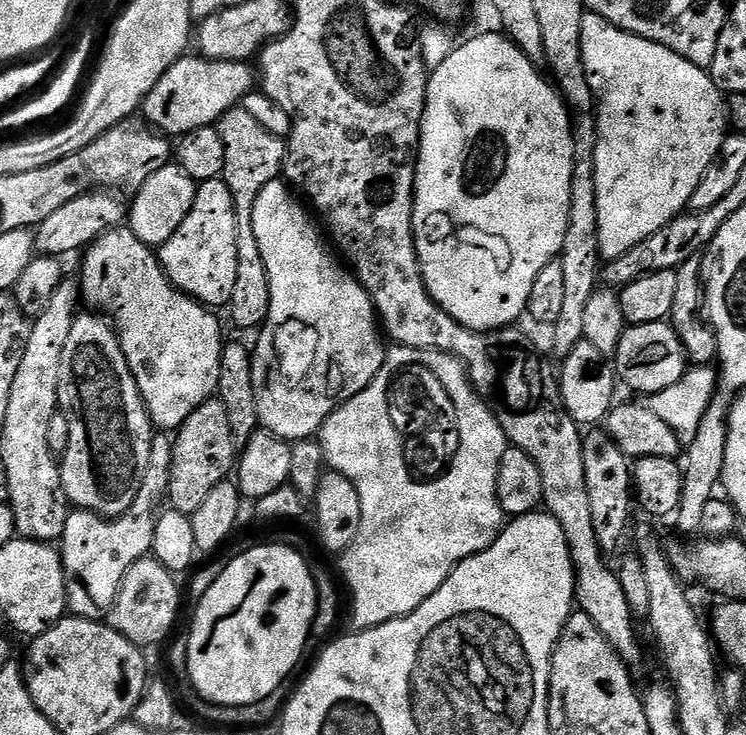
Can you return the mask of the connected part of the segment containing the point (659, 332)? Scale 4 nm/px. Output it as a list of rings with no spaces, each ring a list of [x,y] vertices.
[[[671,323],[633,324],[624,329],[622,342],[618,342],[614,357],[614,371],[621,381],[624,380],[636,392],[651,394],[674,386],[688,371],[690,361],[680,345],[680,339]]]

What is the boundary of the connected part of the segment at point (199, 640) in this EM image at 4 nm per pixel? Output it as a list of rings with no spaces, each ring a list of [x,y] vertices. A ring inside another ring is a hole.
[[[260,544],[257,548],[248,548],[241,556],[236,556],[220,573],[216,576],[216,581],[204,592],[204,597],[200,600],[200,605],[196,608],[196,617],[192,620],[192,633],[188,636],[188,666],[186,675],[192,679],[192,684],[196,687],[196,692],[202,699],[208,700],[209,705],[222,708],[237,708],[247,704],[256,704],[260,700],[266,700],[277,695],[276,692],[284,684],[284,679],[296,668],[296,663],[304,656],[304,647],[312,636],[312,623],[316,617],[316,607],[318,606],[318,594],[316,593],[316,579],[312,577],[313,565],[308,564],[308,560],[296,548],[291,548],[288,544]]]

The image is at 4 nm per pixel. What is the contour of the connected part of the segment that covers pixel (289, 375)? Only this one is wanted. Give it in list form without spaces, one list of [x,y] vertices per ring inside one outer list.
[[[280,178],[271,180],[262,190],[262,194],[258,194],[258,202],[254,202],[254,242],[258,242],[258,251],[262,253],[262,262],[266,262],[266,274],[270,278],[270,314],[266,318],[264,325],[259,329],[260,341],[254,344],[252,348],[254,394],[258,402],[258,418],[263,431],[273,432],[280,440],[289,442],[313,439],[319,433],[321,426],[326,422],[326,418],[330,418],[332,411],[340,407],[341,404],[345,404],[350,398],[354,398],[364,392],[370,386],[370,382],[374,382],[378,370],[382,370],[382,366],[386,363],[386,356],[384,356],[386,340],[382,335],[382,328],[378,323],[376,308],[372,304],[370,294],[360,284],[360,281],[356,279],[355,275],[341,263],[337,253],[326,243],[317,221],[314,219],[314,216],[314,221],[312,221],[311,215],[313,216],[313,213],[306,207],[305,201]]]

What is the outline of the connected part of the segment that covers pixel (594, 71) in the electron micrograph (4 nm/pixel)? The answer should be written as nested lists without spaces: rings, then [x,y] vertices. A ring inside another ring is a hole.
[[[586,14],[582,18],[582,58],[596,96],[596,189],[598,190],[598,246],[605,261],[634,250],[662,226],[688,208],[694,190],[720,153],[730,128],[726,100],[711,75],[684,56],[616,28],[609,20]]]

